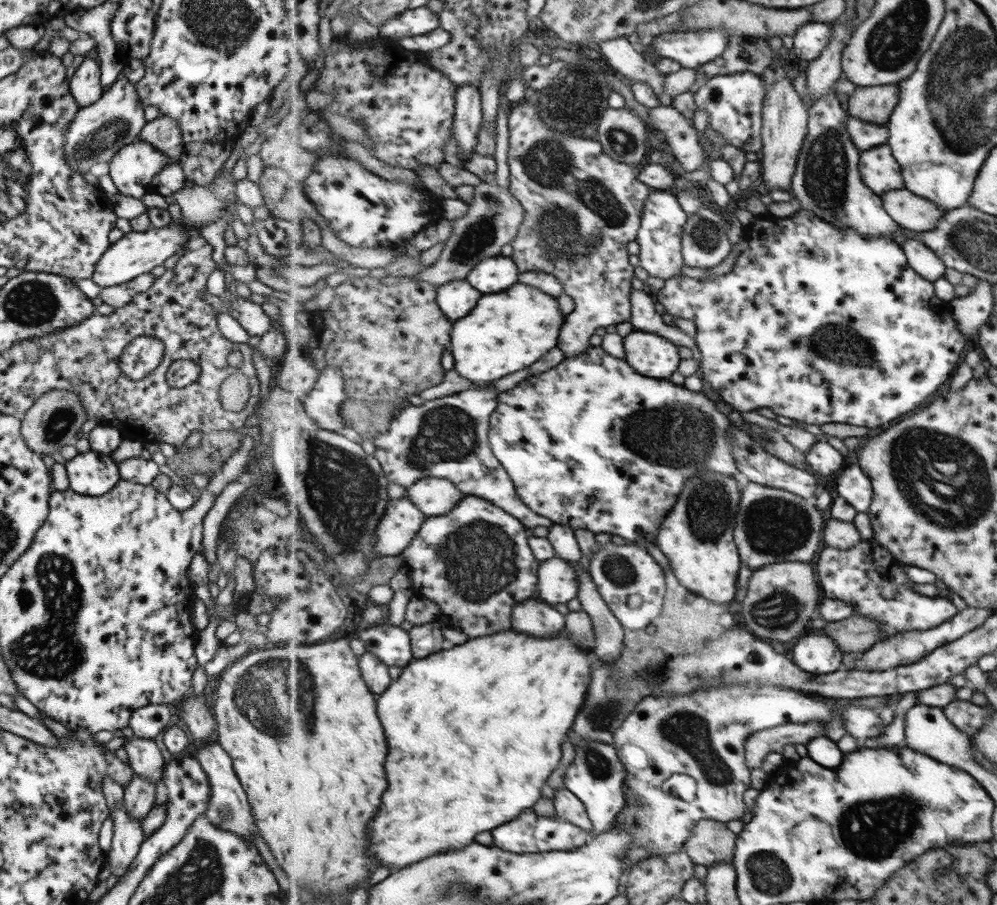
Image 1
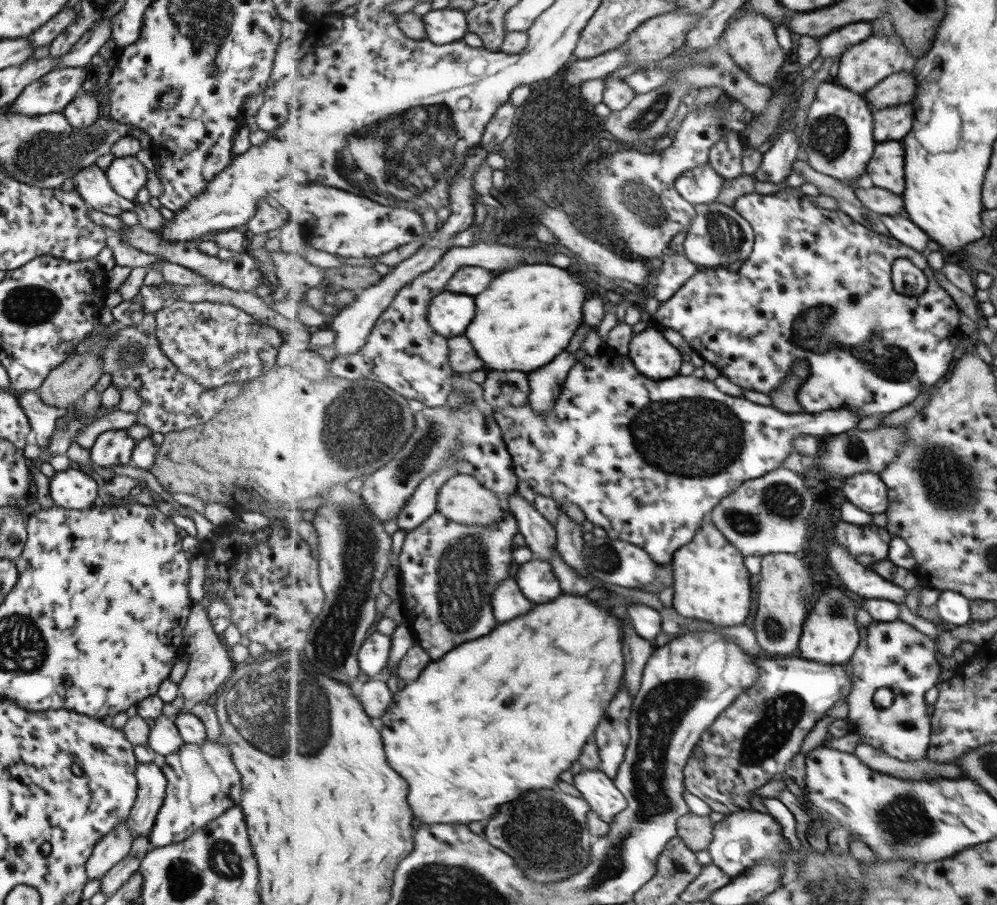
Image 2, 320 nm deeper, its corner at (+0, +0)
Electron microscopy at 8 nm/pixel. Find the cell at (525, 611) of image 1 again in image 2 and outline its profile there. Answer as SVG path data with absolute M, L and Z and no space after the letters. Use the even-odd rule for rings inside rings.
M507 578L505 582L501 582L497 594L493 594L493 608L497 620L507 622L533 610L533 602L525 598L525 594L521 592L519 584L513 578Z

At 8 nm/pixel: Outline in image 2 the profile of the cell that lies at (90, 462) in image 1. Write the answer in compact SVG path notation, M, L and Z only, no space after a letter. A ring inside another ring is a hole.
M87 469L55 471L49 479L48 493L53 505L65 509L85 509L98 500L101 481Z

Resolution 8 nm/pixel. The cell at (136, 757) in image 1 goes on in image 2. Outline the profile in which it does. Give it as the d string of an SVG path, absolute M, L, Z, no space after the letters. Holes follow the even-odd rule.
M137 763L134 776L135 800L124 823L133 839L137 837L148 839L164 797L166 781L160 768L153 763Z

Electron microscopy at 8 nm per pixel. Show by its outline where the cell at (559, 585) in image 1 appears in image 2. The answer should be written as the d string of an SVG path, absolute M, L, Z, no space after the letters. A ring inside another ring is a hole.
M534 558L521 565L517 572L517 582L525 596L537 604L551 602L563 592L562 584L550 561Z

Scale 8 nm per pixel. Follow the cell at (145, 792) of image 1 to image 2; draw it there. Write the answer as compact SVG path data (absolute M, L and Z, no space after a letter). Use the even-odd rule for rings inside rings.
M124 822L118 824L109 835L101 838L84 864L88 880L101 878L106 870L125 858L130 851L132 841L133 837L129 835L129 829Z

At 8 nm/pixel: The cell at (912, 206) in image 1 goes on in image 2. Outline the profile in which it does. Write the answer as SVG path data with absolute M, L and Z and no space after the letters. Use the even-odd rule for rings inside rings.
M872 186L870 188L857 187L856 195L859 200L877 214L893 216L896 214L905 214L905 203L903 196L897 196L890 190Z

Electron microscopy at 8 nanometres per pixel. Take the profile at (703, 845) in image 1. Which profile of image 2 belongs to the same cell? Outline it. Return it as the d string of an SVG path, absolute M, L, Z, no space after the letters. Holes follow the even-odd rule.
M689 813L678 820L678 837L693 851L708 849L714 840L714 832L709 815Z

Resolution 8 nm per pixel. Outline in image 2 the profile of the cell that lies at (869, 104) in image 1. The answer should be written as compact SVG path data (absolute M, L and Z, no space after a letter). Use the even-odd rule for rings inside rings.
M901 71L885 78L876 88L865 93L873 111L911 103L917 94L918 80L913 72Z

